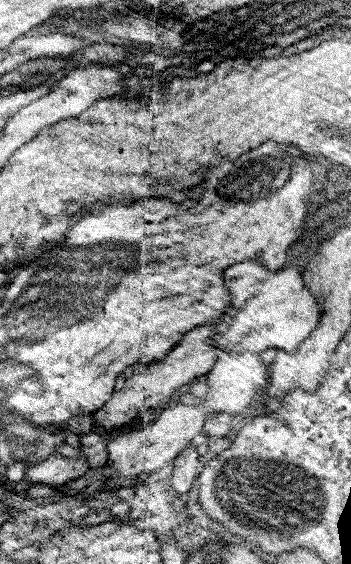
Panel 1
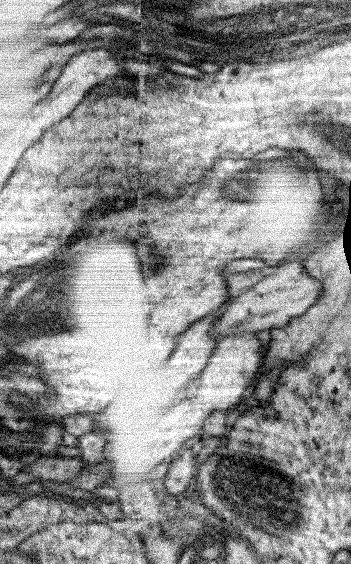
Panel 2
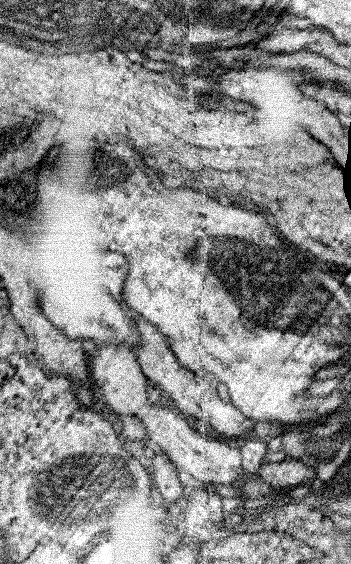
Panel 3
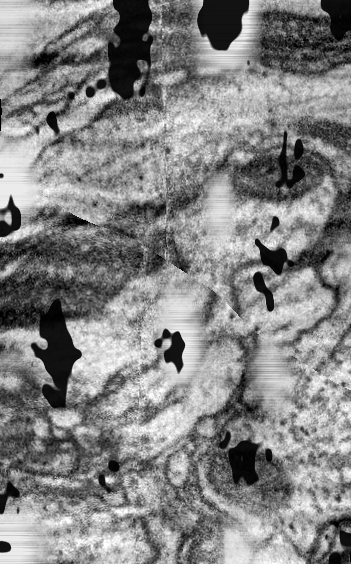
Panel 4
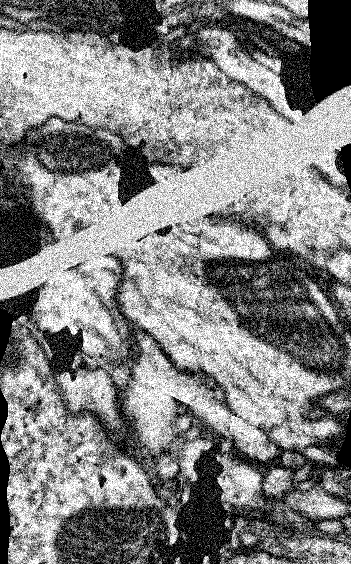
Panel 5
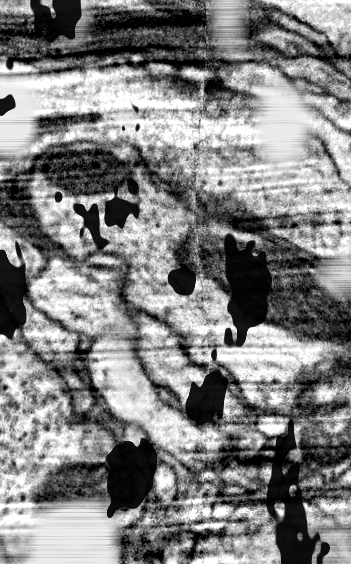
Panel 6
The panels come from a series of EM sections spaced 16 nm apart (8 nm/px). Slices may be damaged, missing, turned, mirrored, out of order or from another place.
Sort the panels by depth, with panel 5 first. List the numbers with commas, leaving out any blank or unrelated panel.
5, 1, 3, 2, 4, 6

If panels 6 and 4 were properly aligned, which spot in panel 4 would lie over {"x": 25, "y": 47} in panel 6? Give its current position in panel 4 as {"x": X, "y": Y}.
{"x": 337, "y": 50}

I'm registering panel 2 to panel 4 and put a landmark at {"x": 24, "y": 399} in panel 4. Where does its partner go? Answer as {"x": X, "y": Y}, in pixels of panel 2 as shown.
{"x": 44, "y": 404}

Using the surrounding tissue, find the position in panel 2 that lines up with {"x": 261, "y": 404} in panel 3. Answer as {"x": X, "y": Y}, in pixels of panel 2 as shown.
{"x": 86, "y": 399}

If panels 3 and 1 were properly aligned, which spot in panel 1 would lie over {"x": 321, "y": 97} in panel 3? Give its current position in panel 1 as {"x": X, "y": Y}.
{"x": 23, "y": 102}

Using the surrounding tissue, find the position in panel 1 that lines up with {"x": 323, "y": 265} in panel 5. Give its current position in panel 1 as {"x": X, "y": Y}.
{"x": 8, "y": 258}

